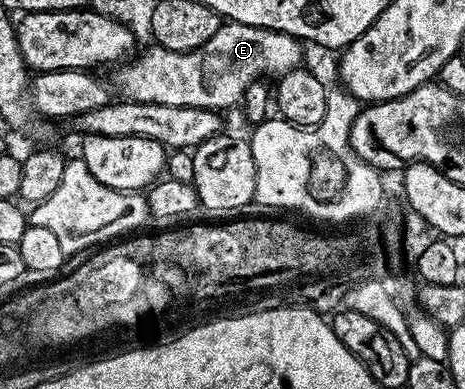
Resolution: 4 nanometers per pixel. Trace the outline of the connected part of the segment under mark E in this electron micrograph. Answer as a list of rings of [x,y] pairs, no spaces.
[[[232,20],[220,24],[209,43],[188,53],[169,51],[157,44],[152,44],[150,48],[143,54],[140,52],[132,56],[114,70],[114,88],[119,88],[124,98],[141,103],[165,103],[165,107],[224,111],[230,105],[238,106],[246,88],[267,75],[263,73],[282,75],[304,64],[304,46],[288,33],[249,27]]]

